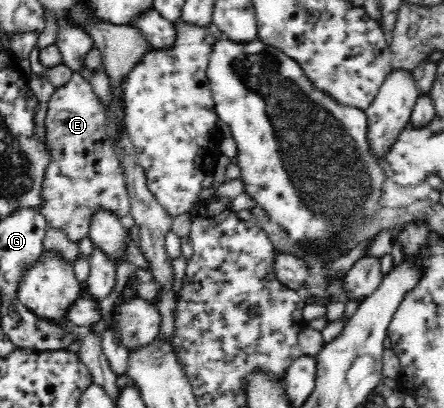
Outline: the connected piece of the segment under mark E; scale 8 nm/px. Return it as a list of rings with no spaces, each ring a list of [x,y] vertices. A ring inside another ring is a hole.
[[[72,74],[71,81],[60,88],[56,88],[47,110],[47,139],[49,139],[49,153],[51,162],[46,166],[45,176],[39,191],[40,205],[38,210],[46,218],[49,227],[63,227],[67,237],[79,242],[89,236],[91,220],[95,212],[110,212],[117,218],[123,218],[130,213],[130,196],[123,168],[116,157],[114,146],[106,135],[104,118],[106,106],[101,103],[97,93],[93,91],[90,82],[81,74]]]

